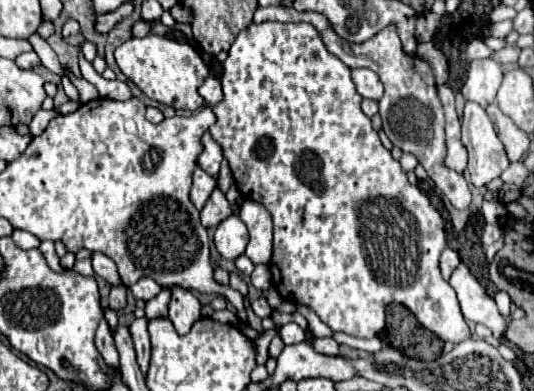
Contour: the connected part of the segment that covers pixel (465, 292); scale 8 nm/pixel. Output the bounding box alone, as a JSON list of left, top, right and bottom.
[449,263,511,341]

